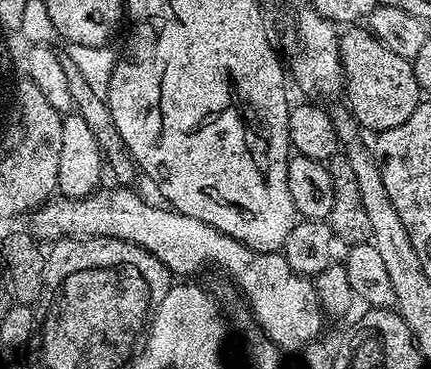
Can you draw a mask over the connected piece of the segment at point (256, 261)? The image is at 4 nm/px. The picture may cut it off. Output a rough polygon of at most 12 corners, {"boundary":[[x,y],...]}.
{"boundary":[[129,186],[51,197],[42,239],[119,239],[174,277],[205,267],[242,290],[283,352],[323,334],[318,291],[257,251]]}

